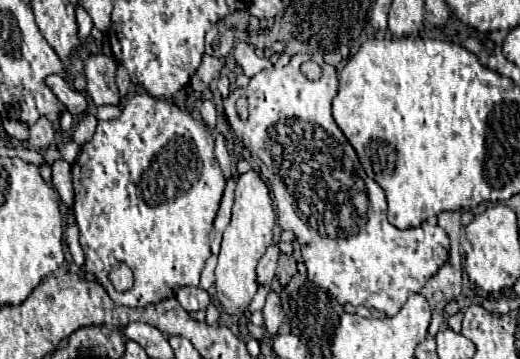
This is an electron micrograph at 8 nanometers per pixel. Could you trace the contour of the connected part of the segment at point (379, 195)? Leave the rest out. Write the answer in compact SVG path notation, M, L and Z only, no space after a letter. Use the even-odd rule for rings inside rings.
M296 54L291 57L288 65L282 68L273 67L268 70L263 70L250 79L250 82L246 89L236 88L228 95L228 99L224 99L224 111L226 111L226 117L228 117L228 123L232 127L232 131L242 139L244 147L250 151L252 159L258 163L260 167L260 173L270 181L270 187L272 187L272 193L274 193L274 205L276 205L276 215L278 215L278 225L284 229L284 231L292 231L296 235L296 241L300 243L302 247L302 259L308 267L308 279L312 283L316 283L318 287L324 287L332 297L336 297L338 303L352 303L354 307L358 305L364 305L368 309L376 309L376 311L382 311L386 313L388 317L394 317L402 305L406 303L406 299L412 295L412 293L420 293L422 287L426 285L426 281L436 275L436 271L448 261L448 250L450 247L450 241L446 234L446 231L438 225L430 225L430 223L422 223L420 227L416 229L396 229L394 225L388 223L388 217L386 217L386 197L384 197L384 191L382 187L370 179L366 173L364 173L364 167L362 163L358 161L358 155L354 151L354 147L348 143L348 139L344 137L344 133L338 129L334 117L332 117L332 111L330 111L330 105L332 105L332 99L336 97L338 93L338 77L336 77L336 69L332 65L326 65L322 55L308 55L308 54ZM306 61L316 61L320 67L322 67L322 77L318 81L310 81L304 77L304 73L300 71L300 65ZM240 96L246 96L248 99L249 117L246 121L242 121L238 115L236 115L236 107L234 103L240 98Z

